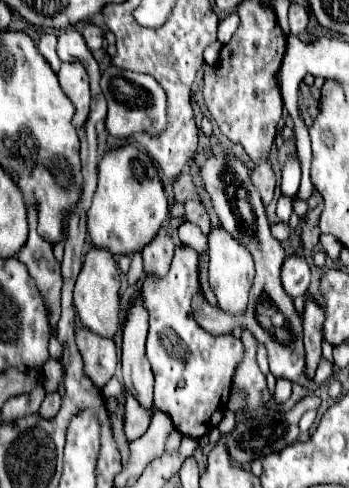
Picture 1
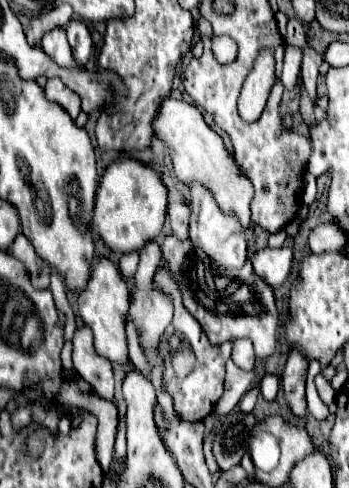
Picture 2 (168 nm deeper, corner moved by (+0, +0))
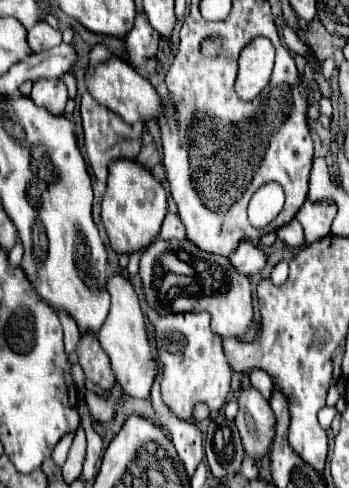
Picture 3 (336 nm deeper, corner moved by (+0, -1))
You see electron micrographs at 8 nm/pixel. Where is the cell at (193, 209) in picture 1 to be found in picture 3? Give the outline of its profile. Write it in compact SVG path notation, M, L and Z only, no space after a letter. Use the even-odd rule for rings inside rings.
M167 213L159 237L165 239L165 241L169 241L169 239L183 241L185 239L185 227L183 227L183 223L181 223L181 219L179 219L177 213Z

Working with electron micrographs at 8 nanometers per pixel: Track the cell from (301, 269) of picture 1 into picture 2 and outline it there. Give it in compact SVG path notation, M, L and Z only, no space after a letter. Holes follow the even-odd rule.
M261 248L253 260L255 274L261 276L269 286L283 288L289 282L293 266L293 248Z

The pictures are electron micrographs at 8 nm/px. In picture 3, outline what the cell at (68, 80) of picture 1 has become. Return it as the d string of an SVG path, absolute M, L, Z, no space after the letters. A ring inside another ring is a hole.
M39 79L33 83L31 95L35 105L45 107L53 115L61 115L67 103L67 87L61 79Z

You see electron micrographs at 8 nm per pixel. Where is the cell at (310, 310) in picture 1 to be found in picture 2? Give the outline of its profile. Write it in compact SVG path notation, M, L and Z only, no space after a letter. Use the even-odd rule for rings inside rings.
M293 350L287 364L285 372L281 378L285 398L295 412L295 416L305 416L307 414L307 404L305 404L305 382L307 382L307 368L309 368L309 358L305 358L303 352Z

